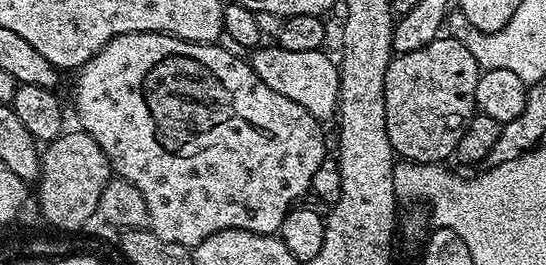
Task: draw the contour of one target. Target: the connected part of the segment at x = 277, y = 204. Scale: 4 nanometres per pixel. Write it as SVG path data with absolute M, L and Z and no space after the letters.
M121 33L93 56L86 65L82 65L77 77L77 90L73 93L73 109L77 112L80 128L105 152L109 160L109 168L127 183L139 187L139 195L144 199L149 212L148 228L159 239L167 244L179 244L195 247L204 237L218 233L224 229L249 229L253 233L276 234L280 230L285 214L304 193L310 192L309 184L315 175L319 163L327 160L325 143L317 130L318 122L291 99L279 95L279 91L271 91L263 79L253 70L252 64L232 53L232 48L224 49L221 43L204 41L184 41L170 33Z

